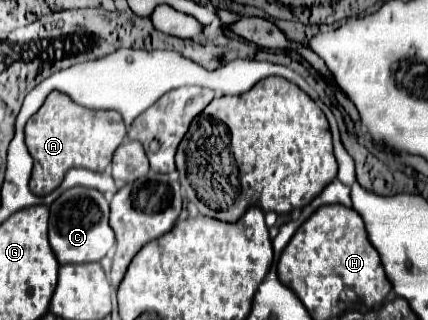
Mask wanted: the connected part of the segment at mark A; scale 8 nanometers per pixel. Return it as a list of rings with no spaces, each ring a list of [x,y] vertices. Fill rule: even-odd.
[[[52,91],[44,105],[26,123],[26,145],[34,159],[30,189],[36,195],[52,193],[72,167],[106,171],[116,147],[126,137],[126,125],[116,111],[92,111],[74,103],[68,95]]]

